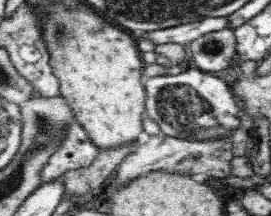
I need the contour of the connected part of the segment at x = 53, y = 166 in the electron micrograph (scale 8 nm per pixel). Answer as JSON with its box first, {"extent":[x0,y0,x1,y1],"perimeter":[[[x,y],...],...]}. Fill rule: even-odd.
{"extent":[41,123,100,182],"perimeter":[[[74,123],[67,132],[68,138],[62,142],[62,148],[54,153],[41,172],[43,182],[54,180],[70,170],[88,167],[100,154],[100,149],[88,137],[84,127]]]}

